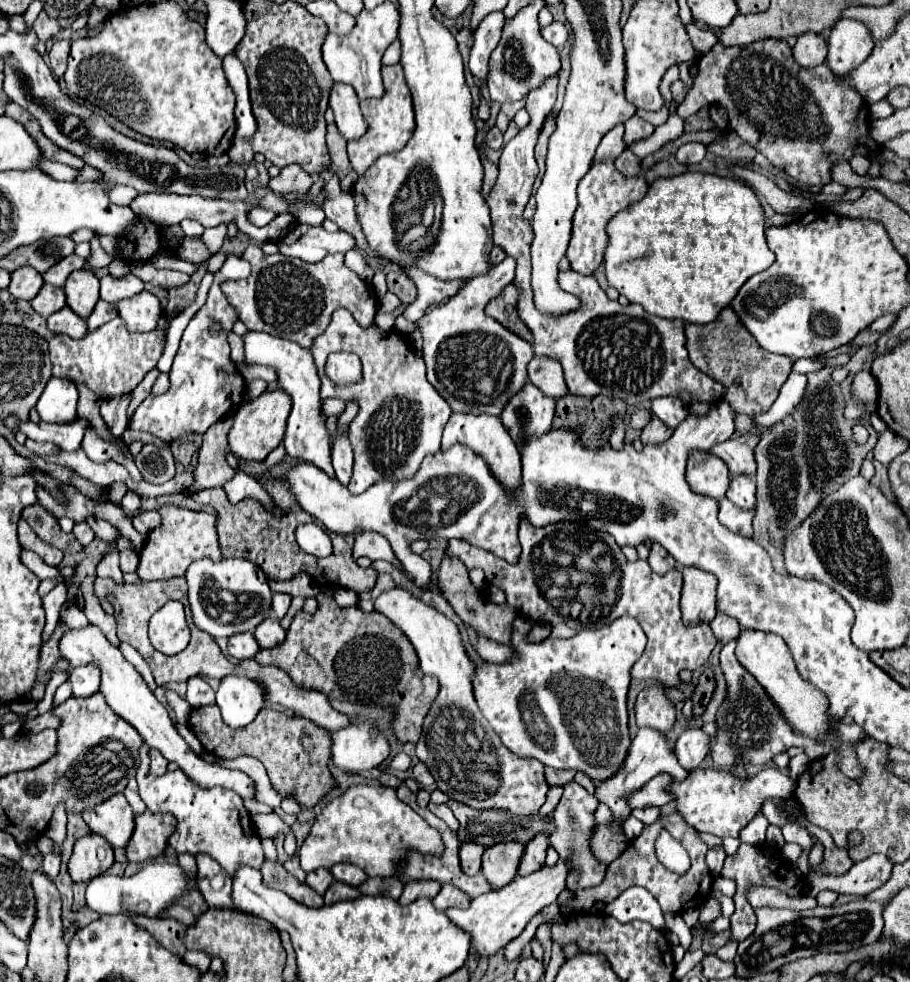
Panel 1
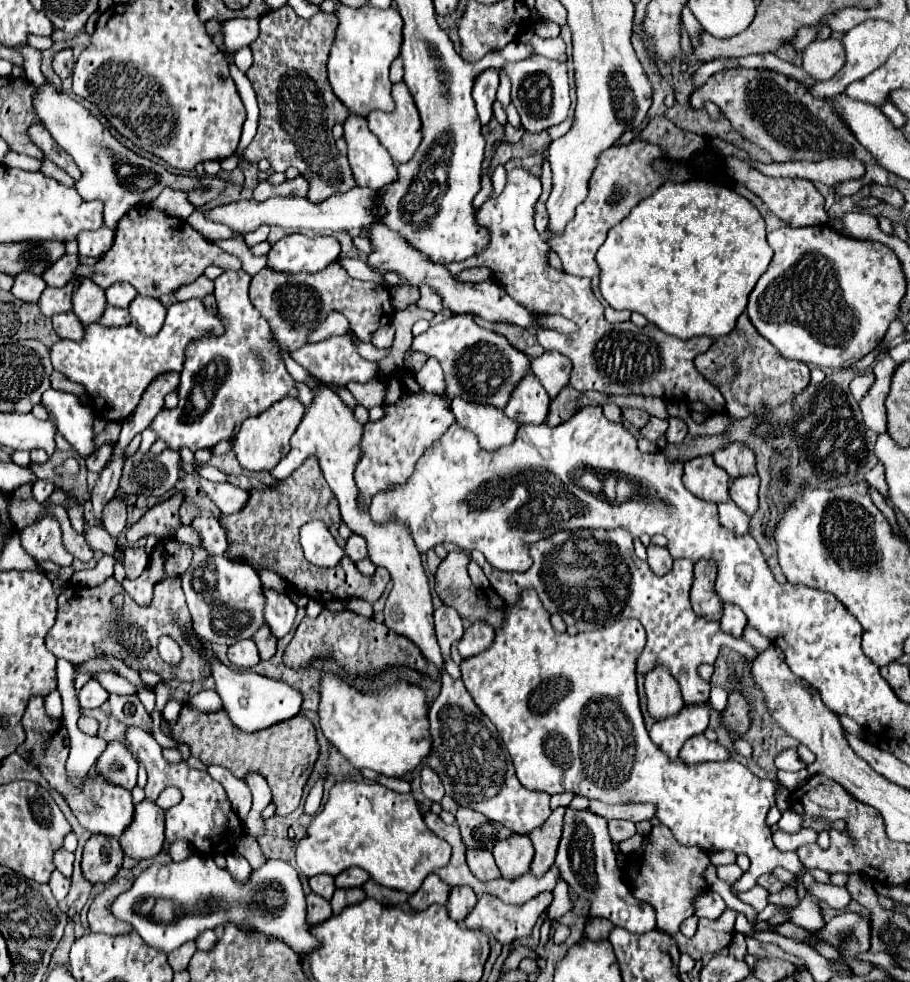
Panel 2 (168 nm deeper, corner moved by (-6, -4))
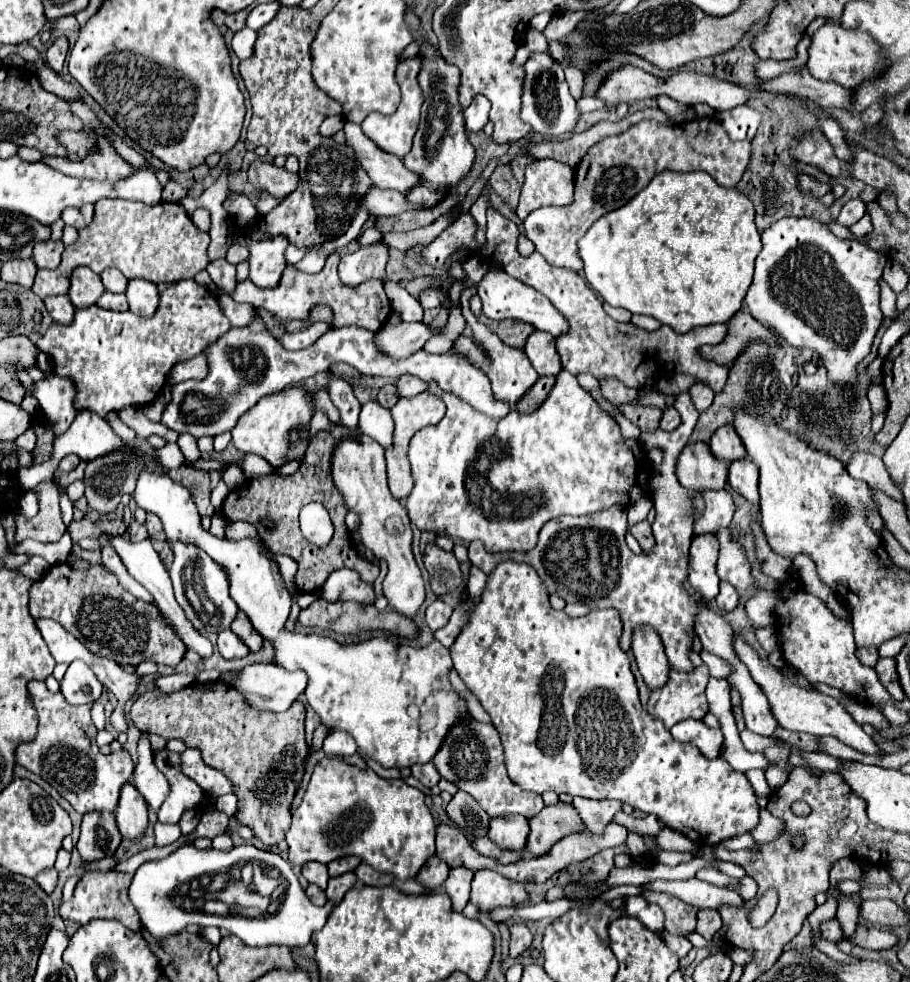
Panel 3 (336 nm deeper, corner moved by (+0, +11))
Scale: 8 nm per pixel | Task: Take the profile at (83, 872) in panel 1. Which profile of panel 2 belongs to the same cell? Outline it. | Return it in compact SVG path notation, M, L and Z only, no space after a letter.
M92 834L84 846L82 854L82 872L86 880L92 884L96 882L110 882L122 866L124 852L118 844L118 838Z

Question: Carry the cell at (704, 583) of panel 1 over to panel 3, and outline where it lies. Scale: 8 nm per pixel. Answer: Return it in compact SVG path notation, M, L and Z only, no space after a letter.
M712 533L696 535L690 545L690 569L688 581L702 595L704 601L710 601L718 593L718 577L714 571L718 557L718 541Z

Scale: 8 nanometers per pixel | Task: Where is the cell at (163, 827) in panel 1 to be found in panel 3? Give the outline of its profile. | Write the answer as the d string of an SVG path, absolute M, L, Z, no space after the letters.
M130 783L122 787L120 803L114 815L124 839L138 839L148 829L148 803L140 795L140 791Z

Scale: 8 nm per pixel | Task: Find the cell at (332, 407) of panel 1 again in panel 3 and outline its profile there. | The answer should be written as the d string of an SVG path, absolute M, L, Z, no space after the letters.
M370 401L370 403L362 405L360 419L358 419L358 429L364 435L370 435L372 439L376 439L382 447L388 447L392 443L392 417L390 417L390 411L384 409L376 401Z

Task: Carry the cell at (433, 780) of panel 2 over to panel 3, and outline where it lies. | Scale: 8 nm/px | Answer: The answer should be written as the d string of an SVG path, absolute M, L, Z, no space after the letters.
M422 763L422 765L412 765L412 775L428 789L432 789L440 781L440 773L432 763Z

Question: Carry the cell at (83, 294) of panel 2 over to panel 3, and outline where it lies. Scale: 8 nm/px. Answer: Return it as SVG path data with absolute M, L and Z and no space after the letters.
M76 267L72 271L68 297L76 309L94 305L102 293L104 293L104 285L102 285L102 279L98 273L94 273L88 267Z

